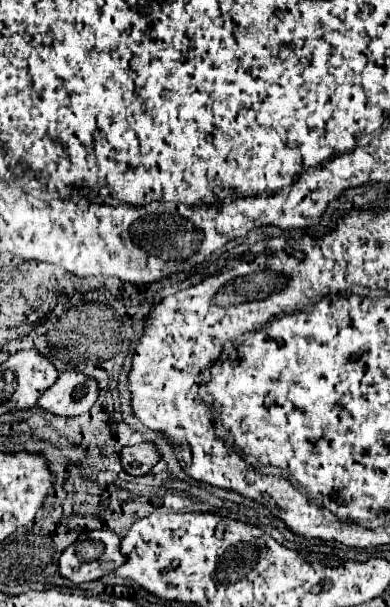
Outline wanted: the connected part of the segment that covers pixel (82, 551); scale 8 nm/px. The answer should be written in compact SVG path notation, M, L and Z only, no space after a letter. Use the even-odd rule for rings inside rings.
M113 531L83 533L63 551L59 559L59 571L77 585L101 579L127 561L127 555L123 555L119 547L121 539Z

